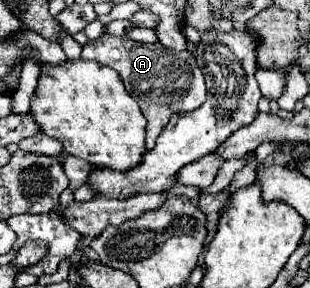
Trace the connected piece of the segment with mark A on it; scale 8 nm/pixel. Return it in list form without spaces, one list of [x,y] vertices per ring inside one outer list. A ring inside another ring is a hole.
[[[102,34],[96,40],[88,40],[88,44],[82,50],[82,58],[94,60],[98,64],[106,64],[120,74],[128,94],[138,102],[142,114],[148,120],[148,126],[146,126],[146,148],[148,150],[154,148],[154,140],[158,138],[162,128],[170,122],[172,114],[194,110],[206,98],[204,74],[194,54],[190,54],[188,50],[180,50],[180,52],[166,50],[160,42],[140,44],[140,42],[128,40],[126,36]],[[162,88],[188,88],[188,90],[184,90],[182,94],[166,94],[162,92]]]

